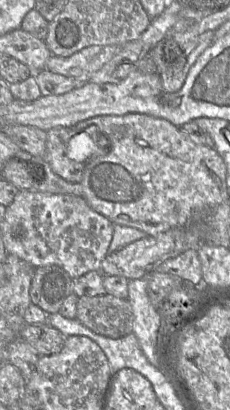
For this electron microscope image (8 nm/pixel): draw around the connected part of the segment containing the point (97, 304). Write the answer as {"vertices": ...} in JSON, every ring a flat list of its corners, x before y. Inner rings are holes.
{"vertices":[[108,293,79,297,76,319,94,333,112,339,133,332,134,316,129,301]]}

